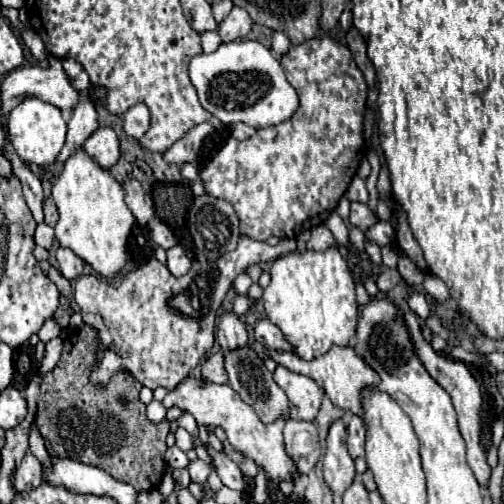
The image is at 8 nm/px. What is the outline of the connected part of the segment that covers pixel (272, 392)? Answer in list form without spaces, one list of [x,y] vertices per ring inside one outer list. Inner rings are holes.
[[[242,347],[236,351],[224,353],[224,359],[226,359],[228,377],[230,377],[230,387],[242,397],[244,403],[248,403],[256,411],[262,423],[274,423],[280,417],[284,419],[290,417],[290,405],[288,405],[286,393],[276,385],[276,381],[272,379],[272,373],[266,369],[264,361],[256,351],[252,351],[250,347]]]

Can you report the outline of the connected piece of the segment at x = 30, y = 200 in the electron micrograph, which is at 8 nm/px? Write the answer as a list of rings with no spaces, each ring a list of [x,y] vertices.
[[[10,143],[6,145],[6,151],[8,151],[8,161],[12,163],[12,171],[20,177],[22,181],[22,187],[24,187],[24,197],[26,197],[26,203],[36,219],[36,223],[42,223],[44,221],[44,213],[42,213],[42,203],[44,203],[44,195],[42,195],[42,183],[40,179],[24,167],[24,163],[20,161],[20,157],[16,157],[14,149],[10,147]]]

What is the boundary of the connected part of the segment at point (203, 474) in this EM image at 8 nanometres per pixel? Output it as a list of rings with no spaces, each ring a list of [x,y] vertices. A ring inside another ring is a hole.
[[[202,459],[192,461],[192,463],[188,465],[188,471],[190,471],[192,481],[200,481],[200,483],[204,483],[204,481],[208,479],[208,475],[210,475],[210,467],[208,467]]]

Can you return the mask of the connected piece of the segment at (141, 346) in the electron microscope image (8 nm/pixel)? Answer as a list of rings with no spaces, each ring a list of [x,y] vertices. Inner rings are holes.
[[[242,235],[232,253],[226,253],[216,261],[196,259],[192,269],[182,277],[174,277],[154,257],[126,275],[118,287],[112,287],[110,281],[96,275],[82,275],[76,281],[74,299],[80,305],[84,323],[98,329],[98,345],[102,351],[92,381],[104,385],[116,371],[124,369],[150,389],[174,389],[196,369],[200,357],[212,347],[216,313],[236,275],[250,265],[272,261],[290,249],[296,249],[294,245],[294,239],[282,239],[276,247],[270,247],[264,241]]]

